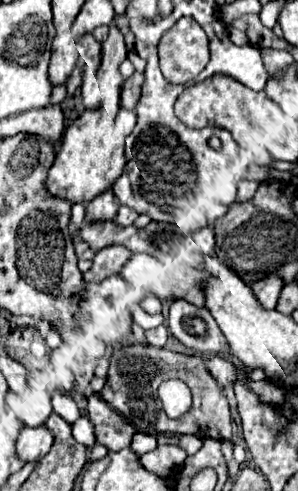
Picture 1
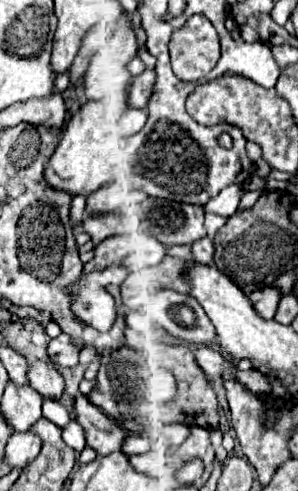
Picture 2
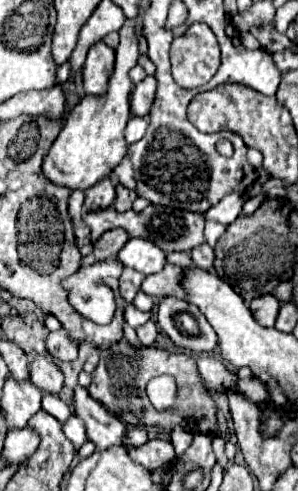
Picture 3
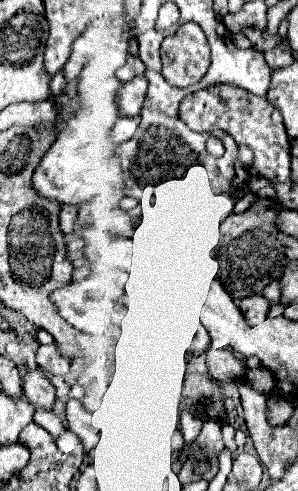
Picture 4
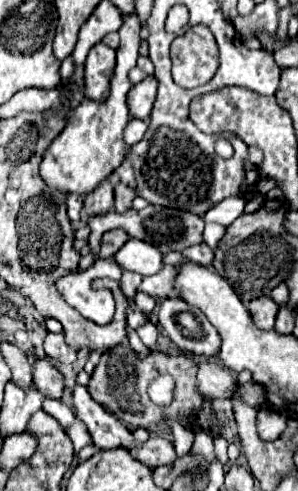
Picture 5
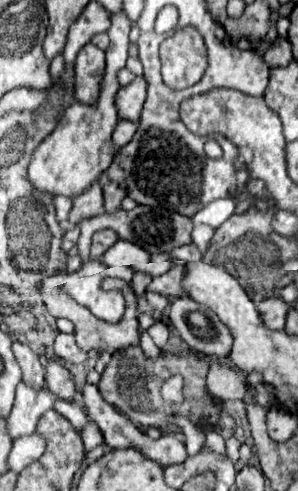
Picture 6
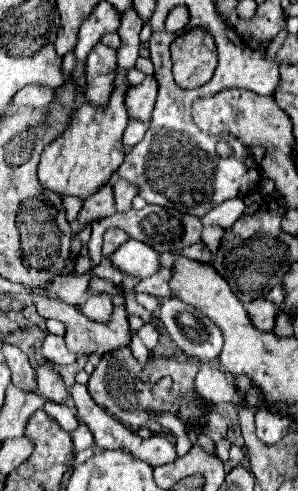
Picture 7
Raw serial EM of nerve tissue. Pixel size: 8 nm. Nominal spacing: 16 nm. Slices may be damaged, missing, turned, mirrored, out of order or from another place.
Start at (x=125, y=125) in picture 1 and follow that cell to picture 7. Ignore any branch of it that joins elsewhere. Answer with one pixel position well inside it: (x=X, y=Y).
(x=135, y=132)

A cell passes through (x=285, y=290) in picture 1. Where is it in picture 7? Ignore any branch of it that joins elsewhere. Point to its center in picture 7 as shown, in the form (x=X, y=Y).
(x=284, y=325)

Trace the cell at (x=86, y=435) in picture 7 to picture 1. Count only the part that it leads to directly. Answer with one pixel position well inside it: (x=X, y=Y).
(x=84, y=431)

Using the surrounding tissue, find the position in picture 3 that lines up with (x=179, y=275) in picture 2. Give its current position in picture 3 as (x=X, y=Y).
(x=180, y=282)

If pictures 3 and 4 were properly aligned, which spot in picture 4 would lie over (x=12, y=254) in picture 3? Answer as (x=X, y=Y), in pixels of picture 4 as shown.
(x=3, y=267)

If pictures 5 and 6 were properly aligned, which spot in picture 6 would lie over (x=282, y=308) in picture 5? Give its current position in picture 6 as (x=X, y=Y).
(x=293, y=307)

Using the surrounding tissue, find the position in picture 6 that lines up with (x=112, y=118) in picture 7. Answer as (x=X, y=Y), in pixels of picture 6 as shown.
(x=101, y=119)

